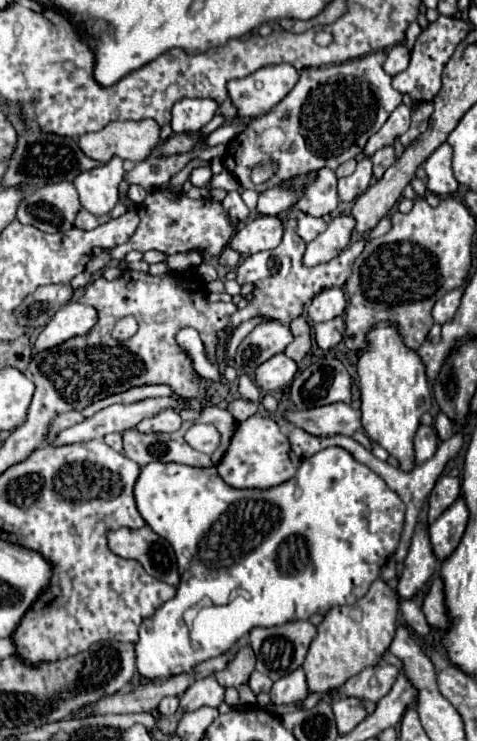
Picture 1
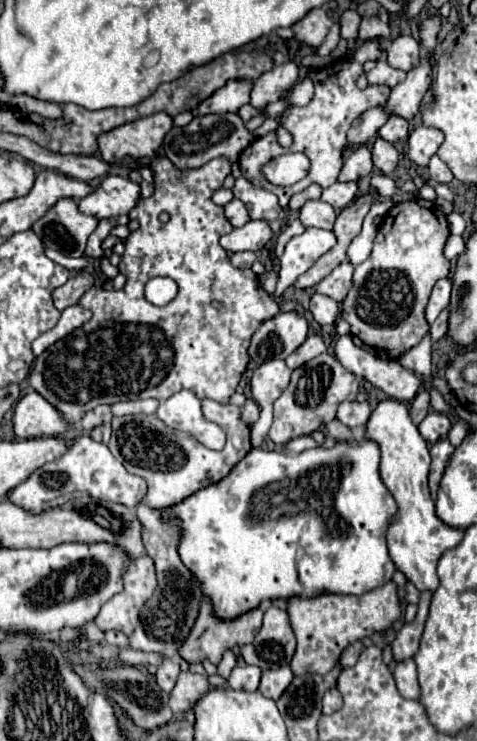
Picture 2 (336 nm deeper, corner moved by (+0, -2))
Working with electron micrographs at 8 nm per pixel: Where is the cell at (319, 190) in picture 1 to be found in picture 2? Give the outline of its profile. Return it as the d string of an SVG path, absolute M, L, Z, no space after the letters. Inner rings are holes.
M335 182L331 186L327 186L321 194L321 200L329 202L333 208L341 210L345 206L349 206L355 200L357 194L357 182Z

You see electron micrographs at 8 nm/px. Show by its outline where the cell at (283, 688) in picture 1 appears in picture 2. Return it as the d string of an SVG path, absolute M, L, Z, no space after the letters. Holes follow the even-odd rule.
M281 666L277 670L265 670L261 676L259 692L271 700L277 700L285 692L291 680L293 680L293 672L289 670L289 666Z

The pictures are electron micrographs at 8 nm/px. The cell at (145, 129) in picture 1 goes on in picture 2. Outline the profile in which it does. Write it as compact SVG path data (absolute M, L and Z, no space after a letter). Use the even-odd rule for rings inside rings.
M155 112L151 116L139 118L109 134L101 134L99 152L109 164L117 164L125 156L135 160L153 158L159 150L165 134L173 128L173 118L165 112Z

